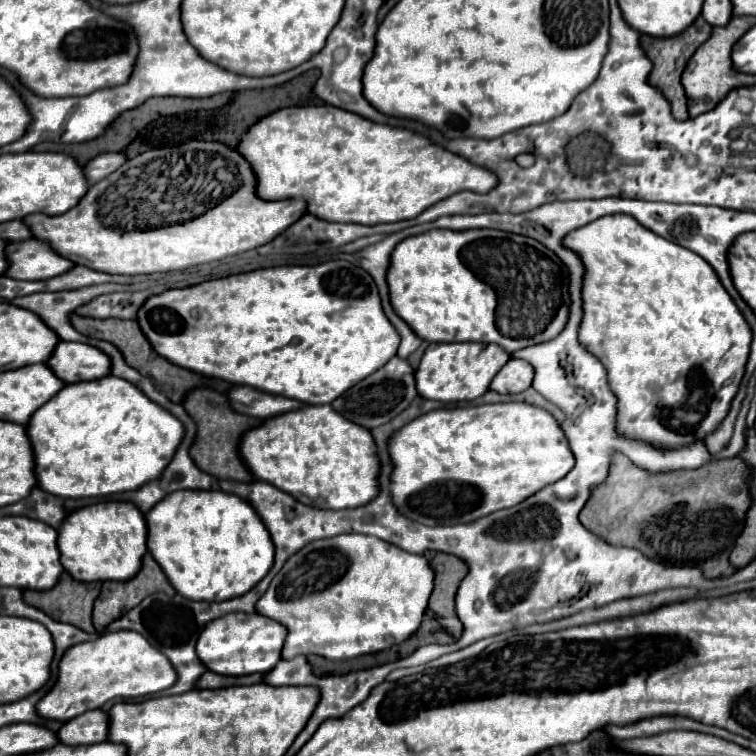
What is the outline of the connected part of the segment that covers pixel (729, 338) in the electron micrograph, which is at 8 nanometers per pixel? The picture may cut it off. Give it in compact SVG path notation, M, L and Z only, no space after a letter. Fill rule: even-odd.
M625 213L601 217L567 233L563 245L575 251L585 267L579 343L607 369L611 391L617 395L619 431L657 447L681 447L715 431L725 419L745 371L749 325L721 287L713 267L693 251L655 235Z

